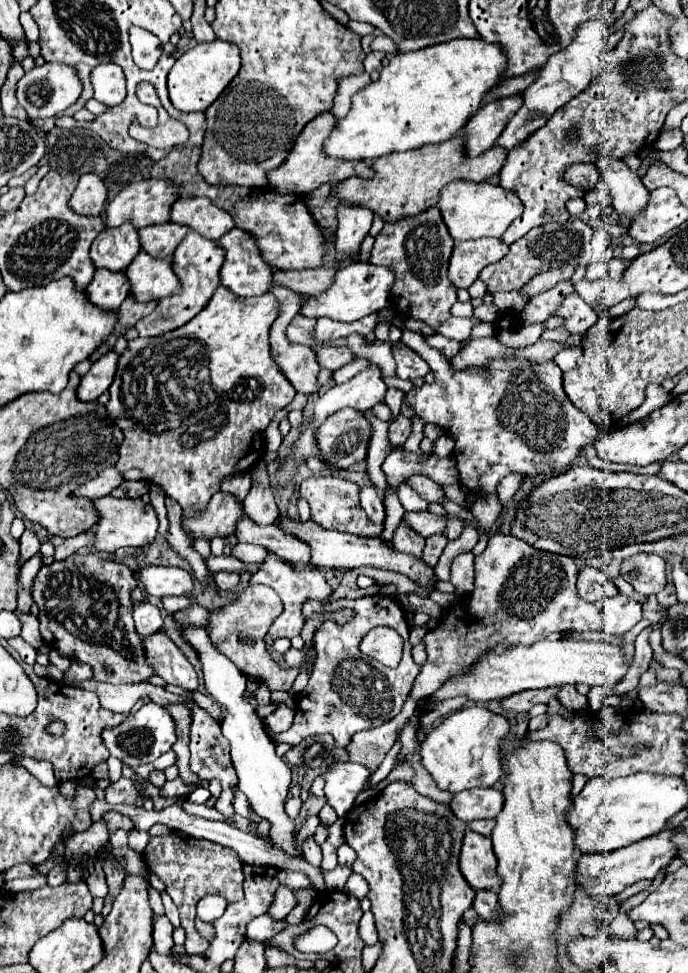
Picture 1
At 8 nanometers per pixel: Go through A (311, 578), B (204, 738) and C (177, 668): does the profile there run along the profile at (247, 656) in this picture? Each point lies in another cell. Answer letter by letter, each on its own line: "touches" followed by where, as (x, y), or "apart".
A: touches (278, 597)
B: apart
C: apart

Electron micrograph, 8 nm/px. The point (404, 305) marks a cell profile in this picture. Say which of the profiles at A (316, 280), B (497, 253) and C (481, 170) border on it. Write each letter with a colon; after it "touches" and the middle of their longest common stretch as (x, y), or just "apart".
A: apart
B: touches (448, 268)
C: touches (409, 216)

